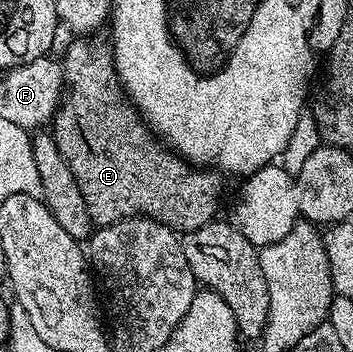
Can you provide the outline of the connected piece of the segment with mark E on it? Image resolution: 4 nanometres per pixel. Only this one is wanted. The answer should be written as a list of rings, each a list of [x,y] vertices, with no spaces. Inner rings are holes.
[[[81,35],[71,44],[65,46],[63,56],[65,56],[65,59],[63,58],[63,81],[67,88],[64,90],[59,106],[57,106],[57,112],[53,114],[51,132],[59,147],[59,155],[63,155],[63,159],[67,159],[67,163],[71,167],[71,175],[75,175],[75,183],[79,183],[79,191],[83,191],[83,203],[87,203],[87,215],[91,215],[94,226],[114,225],[115,222],[128,217],[154,217],[157,221],[162,221],[164,225],[174,229],[178,234],[188,235],[196,233],[199,227],[214,220],[218,216],[217,208],[221,205],[222,174],[212,167],[198,167],[186,161],[185,158],[170,151],[158,140],[153,130],[145,124],[145,118],[138,113],[136,105],[129,100],[125,90],[121,87],[113,58],[112,44],[106,38],[104,41],[101,35]]]

